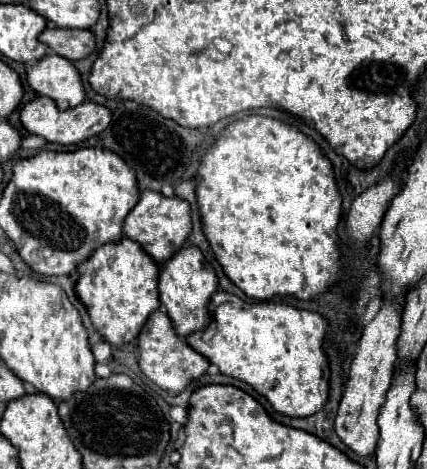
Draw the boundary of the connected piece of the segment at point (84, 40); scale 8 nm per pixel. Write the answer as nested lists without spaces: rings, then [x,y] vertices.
[[[49,25],[41,35],[39,41],[45,43],[53,53],[69,59],[69,61],[77,61],[87,57],[93,49],[95,49],[95,39],[91,31],[69,31],[69,29],[57,29],[53,25]]]

